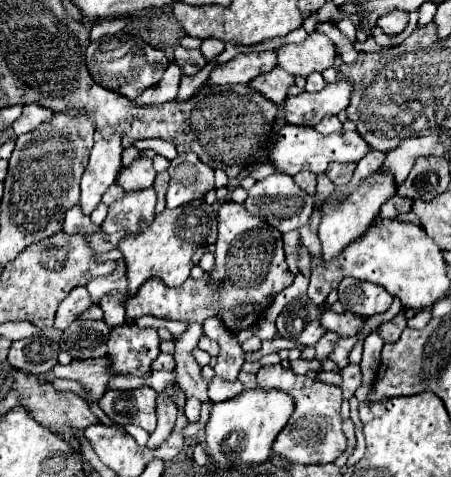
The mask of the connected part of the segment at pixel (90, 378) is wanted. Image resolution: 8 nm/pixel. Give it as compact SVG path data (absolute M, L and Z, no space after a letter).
M92 358L92 360L74 360L68 366L58 364L52 368L56 378L68 378L68 380L78 380L88 388L86 398L96 402L104 392L108 380L114 376L110 370L108 358Z

